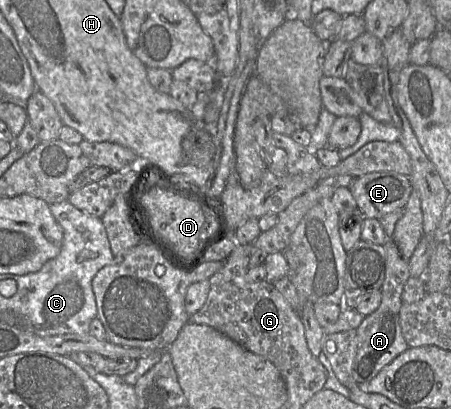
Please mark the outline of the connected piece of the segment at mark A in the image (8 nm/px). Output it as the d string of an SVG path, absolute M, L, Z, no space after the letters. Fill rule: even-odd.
M390 238L385 244L386 266L385 279L380 288L381 304L373 313L366 316L356 328L356 354L353 363L353 377L357 384L372 380L386 365L398 355L406 351L409 346L405 341L399 322L399 312L402 305L402 292L405 283L411 277L408 260L405 260Z

